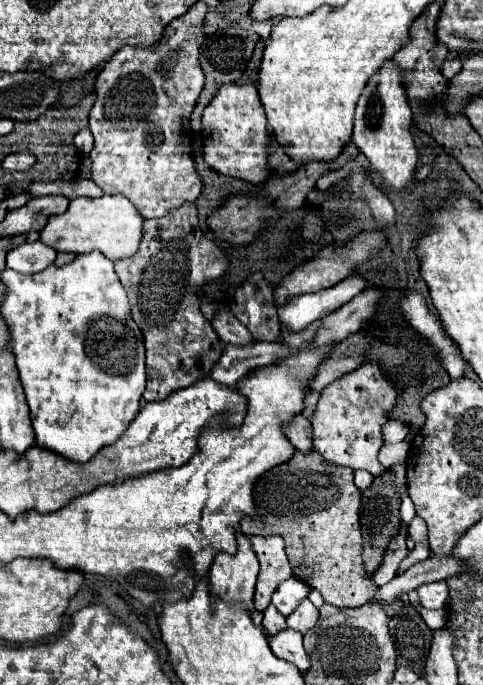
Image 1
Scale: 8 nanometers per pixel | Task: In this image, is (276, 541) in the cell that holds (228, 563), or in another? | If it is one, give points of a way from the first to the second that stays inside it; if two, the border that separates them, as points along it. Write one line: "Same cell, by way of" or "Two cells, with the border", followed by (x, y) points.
Two cells, with the border (250, 537), (250, 542), (252, 543), (252, 550), (254, 550), (259, 560), (259, 574), (253, 595), (253, 609)

